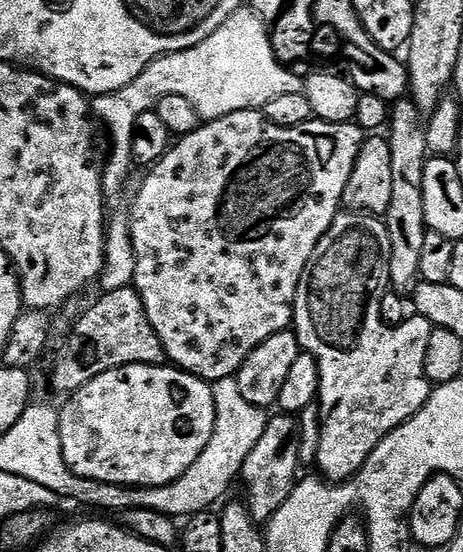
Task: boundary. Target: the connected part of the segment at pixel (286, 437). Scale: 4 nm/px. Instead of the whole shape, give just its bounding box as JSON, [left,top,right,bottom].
[241,414,301,525]

